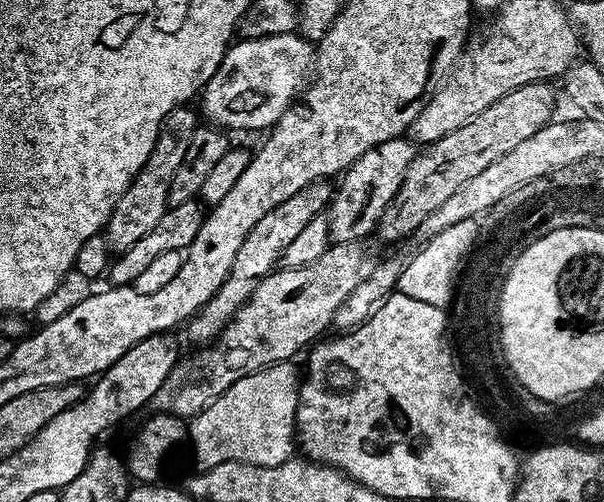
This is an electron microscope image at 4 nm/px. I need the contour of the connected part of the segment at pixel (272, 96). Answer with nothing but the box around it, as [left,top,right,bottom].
[203,32,312,130]

